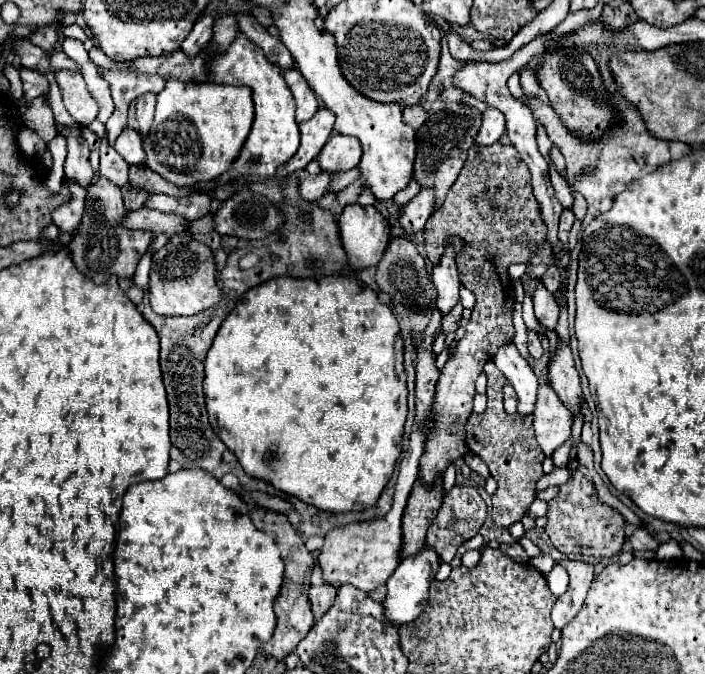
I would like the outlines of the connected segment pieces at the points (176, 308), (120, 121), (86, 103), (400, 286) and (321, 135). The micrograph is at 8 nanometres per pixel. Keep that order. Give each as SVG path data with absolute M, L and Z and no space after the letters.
M173 237L163 249L153 255L149 275L149 301L159 315L195 315L221 301L221 287L217 285L217 263L213 251L197 239L183 241Z
M107 71L103 79L109 81L115 101L115 113L107 121L109 145L113 145L117 135L123 131L123 125L127 125L129 103L137 99L141 93L147 91L159 93L165 87L165 79L159 75L135 75L135 73L117 73L117 71Z
M59 71L55 73L55 79L59 83L65 107L69 115L75 119L75 123L87 127L91 121L95 121L99 105L89 93L83 75L79 71Z
M395 239L389 241L383 259L377 265L377 285L383 293L387 293L393 301L401 303L403 307L427 307L431 301L435 301L437 291L427 275L425 259L417 253L415 245L409 239Z
M319 109L313 119L299 123L301 145L297 153L285 163L289 173L305 169L305 165L319 155L319 151L323 149L323 145L327 143L333 131L333 123L335 123L335 115L329 109Z

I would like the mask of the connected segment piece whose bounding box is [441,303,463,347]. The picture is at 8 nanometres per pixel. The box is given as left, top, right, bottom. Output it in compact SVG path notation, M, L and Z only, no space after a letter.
M461 303L447 315L447 317L443 317L443 321L441 321L441 329L443 329L443 333L445 333L445 347L449 347L451 345L451 341L455 339L455 333L458 329L457 324L459 324L463 313L463 307L461 307Z

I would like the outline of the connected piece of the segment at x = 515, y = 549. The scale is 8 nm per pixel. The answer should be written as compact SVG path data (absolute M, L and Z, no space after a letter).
M506 546L506 548L499 548L499 550L502 550L506 555L518 562L527 563L529 560L521 546Z

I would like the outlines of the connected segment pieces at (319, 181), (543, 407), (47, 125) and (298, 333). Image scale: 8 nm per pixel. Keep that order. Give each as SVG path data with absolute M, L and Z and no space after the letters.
M321 171L319 175L305 175L299 179L299 195L305 201L315 201L327 193L327 187L331 183L331 173Z
M541 385L533 413L533 429L539 447L547 457L571 437L571 419L573 415L559 401L551 385Z
M43 97L35 99L35 101L27 107L27 111L25 111L25 115L23 115L23 123L25 123L25 127L33 129L43 141L51 141L51 139L55 139L55 135L57 135L53 111L51 111L51 107L45 103Z
M333 275L325 277L325 281L315 279L293 279L293 277L277 277L249 289L235 305L235 309L225 317L219 333L213 339L213 345L205 359L205 403L209 411L209 421L215 433L221 433L221 441L227 449L237 457L243 471L251 477L259 477L269 481L275 489L293 495L321 511L329 513L345 513L359 511L375 505L379 493L385 489L391 473L395 469L395 461L401 455L401 439L403 425L407 417L407 385L403 371L403 339L399 333L399 323L391 309L379 303L377 293L359 283L353 277Z

